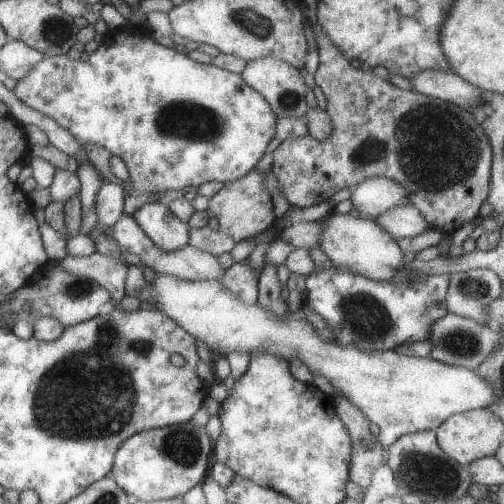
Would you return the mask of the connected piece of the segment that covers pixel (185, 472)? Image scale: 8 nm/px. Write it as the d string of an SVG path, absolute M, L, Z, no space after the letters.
M191 421L184 424L173 424L162 428L144 430L128 438L115 454L112 476L129 495L136 500L144 502L159 501L164 499L182 498L194 486L201 484L206 478L209 467L213 463L213 443L206 427L194 426Z

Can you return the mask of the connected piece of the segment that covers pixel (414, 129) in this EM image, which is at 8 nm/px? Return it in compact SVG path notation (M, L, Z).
M313 26L319 48L319 67L315 83L325 94L327 113L334 126L334 134L326 142L317 141L309 134L302 138L283 140L273 151L272 172L278 178L280 193L292 206L306 208L328 201L344 188L351 188L366 178L386 177L406 186L410 203L426 218L431 228L451 234L467 222L479 217L479 211L490 192L493 150L482 125L470 111L450 102L425 94L396 87L382 80L374 71L354 68L344 54L326 38L322 26Z

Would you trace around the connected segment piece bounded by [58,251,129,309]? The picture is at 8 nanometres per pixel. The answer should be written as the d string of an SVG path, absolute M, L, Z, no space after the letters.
M98 251L84 257L66 255L58 266L62 266L62 270L66 268L66 272L73 276L92 279L98 286L109 290L116 309L127 295L124 286L129 265L122 256L104 256Z

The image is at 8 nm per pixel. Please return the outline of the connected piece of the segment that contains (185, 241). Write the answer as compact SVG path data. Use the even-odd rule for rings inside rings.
M146 203L132 216L136 218L154 244L162 247L166 252L174 252L190 245L189 224L182 222L163 203Z

